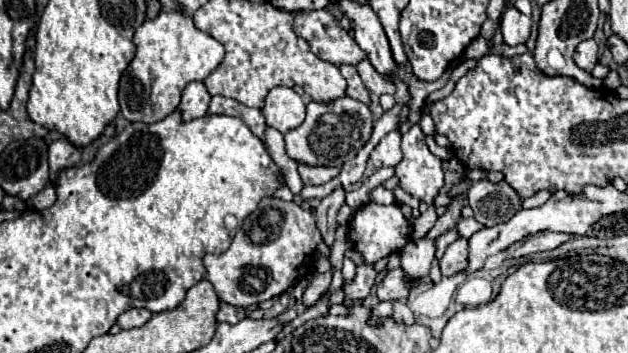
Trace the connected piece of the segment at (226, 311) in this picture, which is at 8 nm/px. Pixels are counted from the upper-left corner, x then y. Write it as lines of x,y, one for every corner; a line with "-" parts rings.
221,304
219,312
217,312
217,322
227,322
227,324
237,324
245,318
245,310
243,308
233,308
229,304

